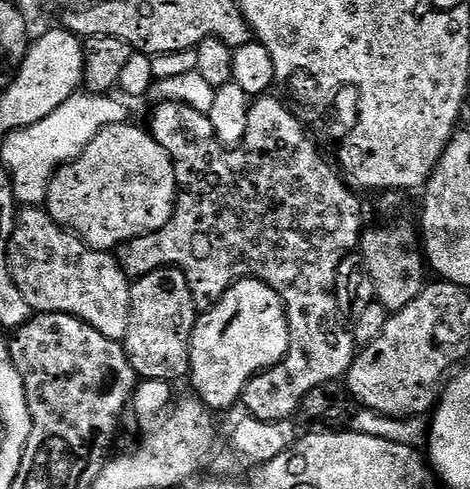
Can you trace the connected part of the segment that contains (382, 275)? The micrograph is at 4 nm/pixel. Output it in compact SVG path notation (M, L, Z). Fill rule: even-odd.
M399 223L396 227L368 226L361 236L361 254L369 269L377 302L385 305L388 313L405 309L423 292L425 278L425 252L421 246L421 235L411 223Z

